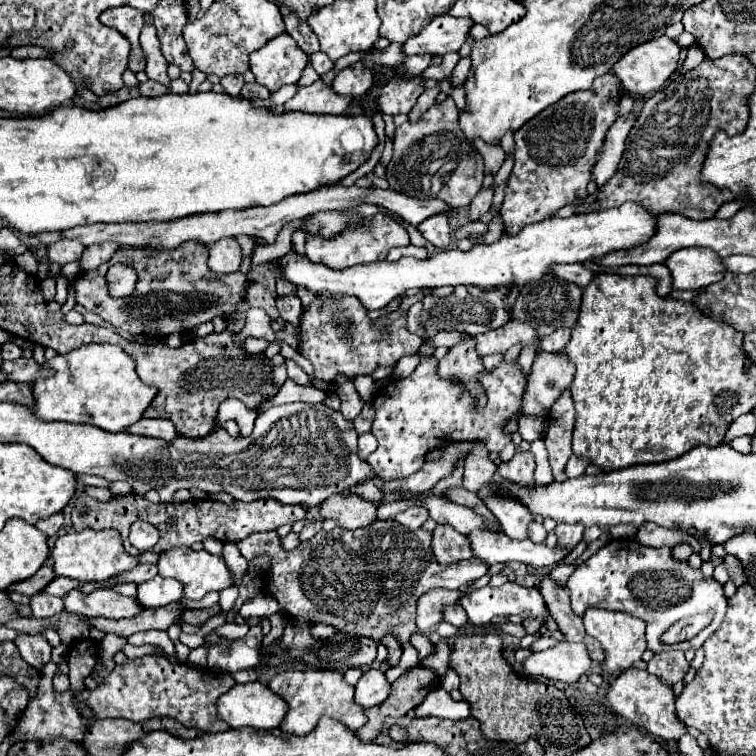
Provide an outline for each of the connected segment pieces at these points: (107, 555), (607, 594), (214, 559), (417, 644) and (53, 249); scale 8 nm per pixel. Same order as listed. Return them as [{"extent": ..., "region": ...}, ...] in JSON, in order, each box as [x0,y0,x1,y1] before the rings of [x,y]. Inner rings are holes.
[{"extent":[50,528,138,582],"region":[[[86,528],[82,532],[70,532],[70,534],[60,536],[54,544],[50,560],[52,560],[52,568],[54,568],[56,576],[74,578],[78,582],[88,582],[88,580],[104,582],[110,576],[114,576],[116,572],[130,570],[138,564],[136,558],[128,554],[128,566],[126,566],[126,562],[120,560],[120,556],[124,556],[124,554],[126,554],[126,550],[122,546],[122,538],[120,538],[118,530],[112,530],[112,528],[110,530]]]},{"extent":[566,540,728,652],"region":[[[612,540],[590,560],[580,564],[568,578],[566,586],[570,588],[570,606],[578,616],[582,616],[588,608],[606,608],[642,618],[646,622],[646,640],[652,652],[668,648],[700,648],[704,640],[718,630],[728,604],[722,594],[722,586],[714,578],[704,578],[702,572],[692,570],[688,562],[674,562],[674,558],[670,558],[670,548],[648,548],[636,540]],[[692,614],[712,614],[714,620],[692,640],[662,644],[662,634],[674,622]]]},{"extent":[160,546,232,600],"region":[[[180,546],[160,554],[160,576],[176,578],[184,586],[184,598],[202,600],[210,590],[222,590],[232,584],[230,572],[222,556],[214,556],[206,550],[194,552]]]},{"extent":[410,634,434,658],"region":[[[412,634],[410,636],[410,642],[414,644],[414,648],[420,652],[420,658],[426,658],[428,654],[434,652],[434,644],[430,642],[428,636],[422,636],[422,634]]]},{"extent":[48,242,84,266],"region":[[[56,242],[48,246],[48,260],[52,264],[64,266],[68,262],[76,262],[82,254],[84,246],[80,242]]]}]

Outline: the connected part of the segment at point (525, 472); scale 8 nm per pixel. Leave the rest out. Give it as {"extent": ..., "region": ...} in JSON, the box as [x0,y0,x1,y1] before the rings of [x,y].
{"extent":[498,452,534,486],"region":[[[516,452],[512,460],[498,464],[498,474],[508,482],[518,482],[532,486],[534,484],[534,456],[532,452]]]}

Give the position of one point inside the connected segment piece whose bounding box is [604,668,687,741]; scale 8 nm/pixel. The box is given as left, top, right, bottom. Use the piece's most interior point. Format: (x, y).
(638, 696)

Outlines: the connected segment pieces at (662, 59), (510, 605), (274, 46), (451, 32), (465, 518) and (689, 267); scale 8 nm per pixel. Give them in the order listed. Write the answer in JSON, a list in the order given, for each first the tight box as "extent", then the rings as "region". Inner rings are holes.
[{"extent":[612,36,680,96],"region":[[[660,36],[650,42],[644,42],[642,46],[636,46],[634,50],[630,50],[630,54],[624,54],[622,60],[618,60],[614,64],[612,72],[620,78],[620,82],[624,84],[624,88],[628,92],[640,94],[640,96],[650,96],[650,94],[658,92],[664,86],[664,82],[670,78],[670,74],[676,70],[678,58],[680,58],[678,44],[674,40],[670,40],[668,36]]]},{"extent":[460,582,550,630],"region":[[[506,582],[500,588],[484,586],[476,592],[464,594],[460,604],[468,614],[468,622],[476,626],[488,624],[496,616],[516,614],[522,620],[540,618],[542,630],[546,630],[546,622],[550,618],[542,594],[536,588],[524,588],[516,582]]]},{"extent":[250,32,308,92],"region":[[[286,32],[250,54],[250,70],[254,72],[256,82],[270,92],[276,92],[286,84],[296,84],[306,66],[308,56]]]},{"extent":[404,14,472,56],"region":[[[450,14],[436,16],[420,34],[406,40],[404,56],[412,54],[448,54],[458,52],[466,42],[472,22],[468,18],[454,18]]]},{"extent":[420,491,484,534],"region":[[[430,491],[420,494],[420,498],[424,498],[424,506],[429,511],[429,516],[432,516],[438,524],[450,524],[462,534],[468,534],[474,528],[484,528],[482,518],[466,506],[460,506],[460,504],[454,504],[440,496],[434,496],[430,494]]]},{"extent":[664,248,726,290],"region":[[[682,248],[664,262],[672,274],[674,290],[698,290],[718,282],[726,268],[722,260],[706,248]]]}]

